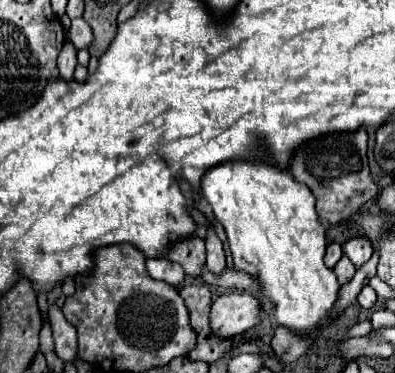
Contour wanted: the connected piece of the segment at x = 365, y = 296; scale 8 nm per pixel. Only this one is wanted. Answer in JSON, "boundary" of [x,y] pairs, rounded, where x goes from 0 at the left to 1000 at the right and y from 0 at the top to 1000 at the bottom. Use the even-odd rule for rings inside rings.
{"boundary":[[[924,767],[919,777],[914,777],[914,788],[904,794],[904,810],[914,815],[914,826],[944,826],[949,820],[949,810],[954,810],[954,788],[949,788],[949,777],[939,772],[939,767]]]}

